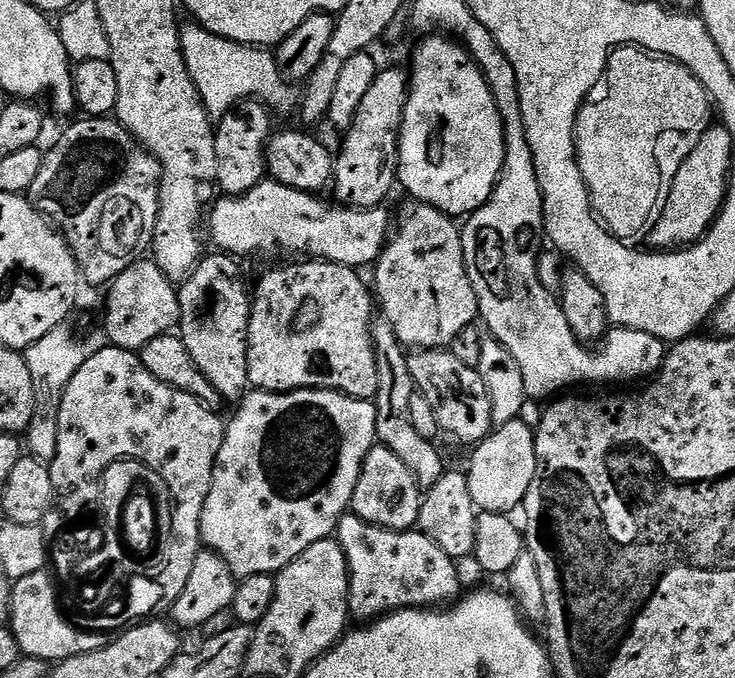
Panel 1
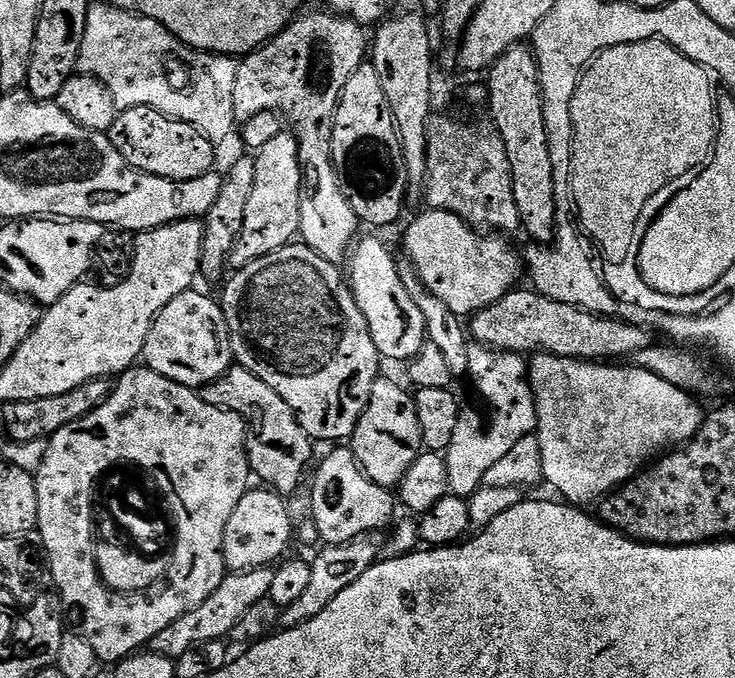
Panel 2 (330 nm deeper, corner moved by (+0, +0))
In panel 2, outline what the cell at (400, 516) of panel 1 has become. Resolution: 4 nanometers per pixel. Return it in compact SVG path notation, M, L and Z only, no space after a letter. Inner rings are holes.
M378 378L374 382L366 410L362 418L358 418L350 447L360 469L371 480L378 482L378 486L392 490L400 485L425 447L422 442L422 426L418 426L415 395L403 383L395 384L392 380L384 379Z

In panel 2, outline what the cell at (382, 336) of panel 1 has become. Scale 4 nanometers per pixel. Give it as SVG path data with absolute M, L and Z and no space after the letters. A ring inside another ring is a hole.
M331 10L323 11L305 11L297 15L263 48L248 53L239 61L234 110L240 122L263 112L278 112L288 118L294 116L304 180L299 235L305 247L314 249L319 256L326 258L326 262L340 266L343 260L345 263L349 259L361 235L362 221L358 214L354 214L354 206L350 206L346 194L342 194L332 161L334 122L346 82L354 78L354 70L358 70L358 66L366 63L370 36L349 16L341 16Z

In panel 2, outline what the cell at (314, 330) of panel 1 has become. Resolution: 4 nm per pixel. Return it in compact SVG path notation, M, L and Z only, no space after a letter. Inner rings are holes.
M293 242L288 247L266 258L258 258L245 268L237 268L227 277L222 307L232 339L232 355L239 367L250 370L270 390L282 394L282 398L294 410L302 430L313 441L351 441L358 426L358 418L368 405L374 382L381 375L380 351L370 338L370 330L362 310L352 297L349 281L340 277L341 269L326 262L312 248Z

